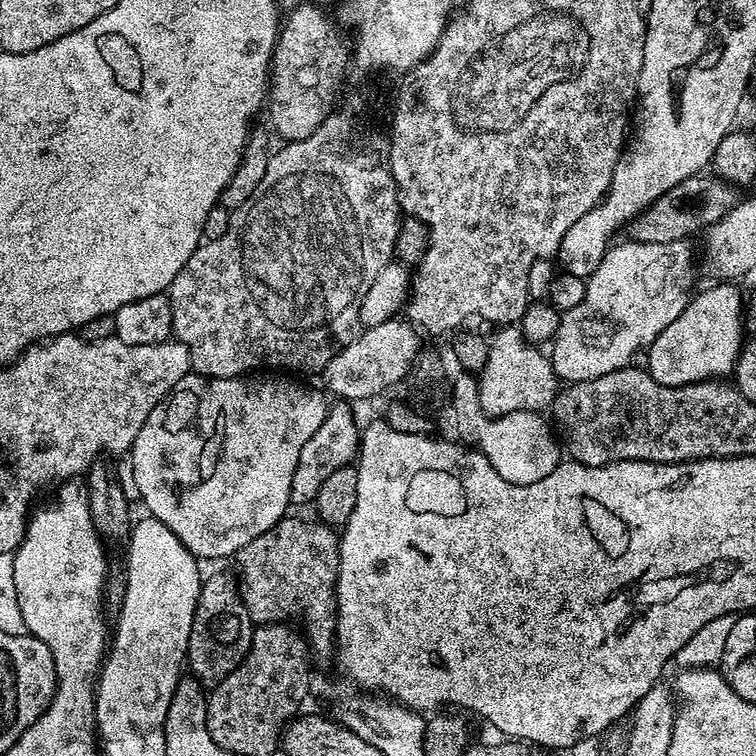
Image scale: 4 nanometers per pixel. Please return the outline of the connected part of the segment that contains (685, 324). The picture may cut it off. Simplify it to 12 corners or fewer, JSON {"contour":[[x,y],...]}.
{"contour":[[697,291],[646,349],[659,384],[733,375],[746,300]]}

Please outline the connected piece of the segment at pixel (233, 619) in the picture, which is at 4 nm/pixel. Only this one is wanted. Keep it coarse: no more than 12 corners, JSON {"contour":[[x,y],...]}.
{"contour":[[238,584],[200,586],[186,668],[214,686],[244,661],[254,625]]}

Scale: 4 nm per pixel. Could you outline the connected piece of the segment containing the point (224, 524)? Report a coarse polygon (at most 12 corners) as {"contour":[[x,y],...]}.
{"contour":[[284,374],[183,376],[130,453],[201,561],[283,520],[330,407]]}

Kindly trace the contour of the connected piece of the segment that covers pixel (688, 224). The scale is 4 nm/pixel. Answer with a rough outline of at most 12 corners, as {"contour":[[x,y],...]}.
{"contour":[[712,174],[686,178],[630,225],[639,244],[688,240],[738,203]]}

